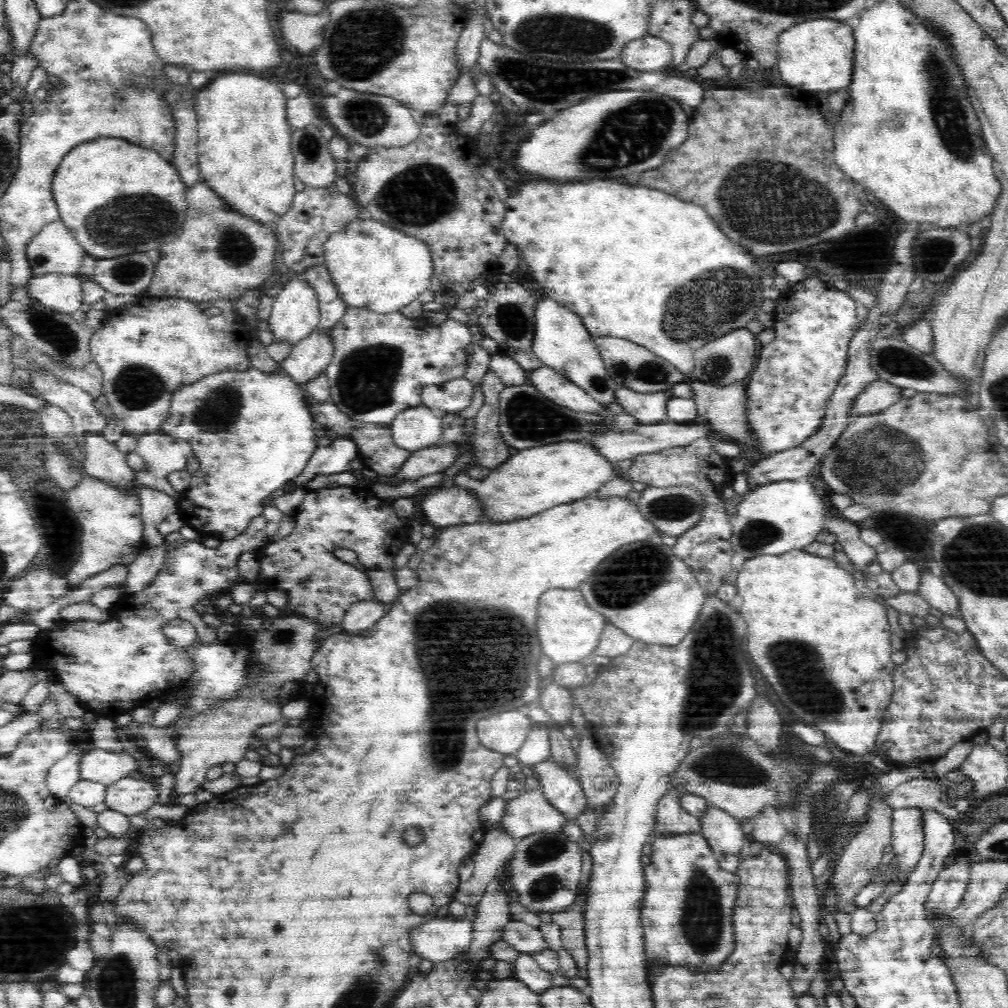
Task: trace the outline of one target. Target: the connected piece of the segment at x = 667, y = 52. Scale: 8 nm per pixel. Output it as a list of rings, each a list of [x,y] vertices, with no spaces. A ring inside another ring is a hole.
[[[648,34],[644,38],[628,42],[622,48],[620,58],[623,64],[634,70],[662,70],[672,65],[672,46],[664,39]]]

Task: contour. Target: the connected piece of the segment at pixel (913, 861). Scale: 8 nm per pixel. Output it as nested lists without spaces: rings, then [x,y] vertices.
[[[916,807],[896,809],[892,819],[890,844],[897,867],[895,880],[891,881],[902,882],[906,880],[906,876],[908,879],[909,874],[916,868],[923,853],[924,831],[921,809]]]

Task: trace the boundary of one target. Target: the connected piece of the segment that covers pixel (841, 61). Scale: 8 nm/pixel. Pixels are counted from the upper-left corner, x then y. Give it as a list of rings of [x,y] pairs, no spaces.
[[[818,18],[806,20],[787,28],[779,36],[777,65],[782,82],[788,87],[802,90],[809,95],[830,95],[835,91],[847,89],[855,74],[855,37],[854,21],[830,20]]]

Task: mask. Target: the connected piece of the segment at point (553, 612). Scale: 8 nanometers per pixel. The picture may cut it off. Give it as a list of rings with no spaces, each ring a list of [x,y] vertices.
[[[548,588],[540,598],[537,614],[535,628],[540,650],[556,666],[566,662],[589,662],[598,646],[600,635],[608,624],[602,614],[588,605],[579,588]]]

